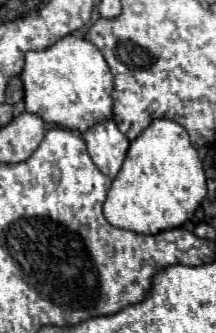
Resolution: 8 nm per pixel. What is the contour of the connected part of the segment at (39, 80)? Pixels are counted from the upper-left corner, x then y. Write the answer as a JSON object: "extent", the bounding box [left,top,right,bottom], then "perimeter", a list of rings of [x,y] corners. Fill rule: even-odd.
{"extent":[21,34,113,134],"perimeter":[[[69,34],[47,50],[29,50],[21,80],[25,88],[25,110],[41,116],[49,126],[83,134],[93,124],[113,116],[113,74],[97,46],[85,38]]]}

